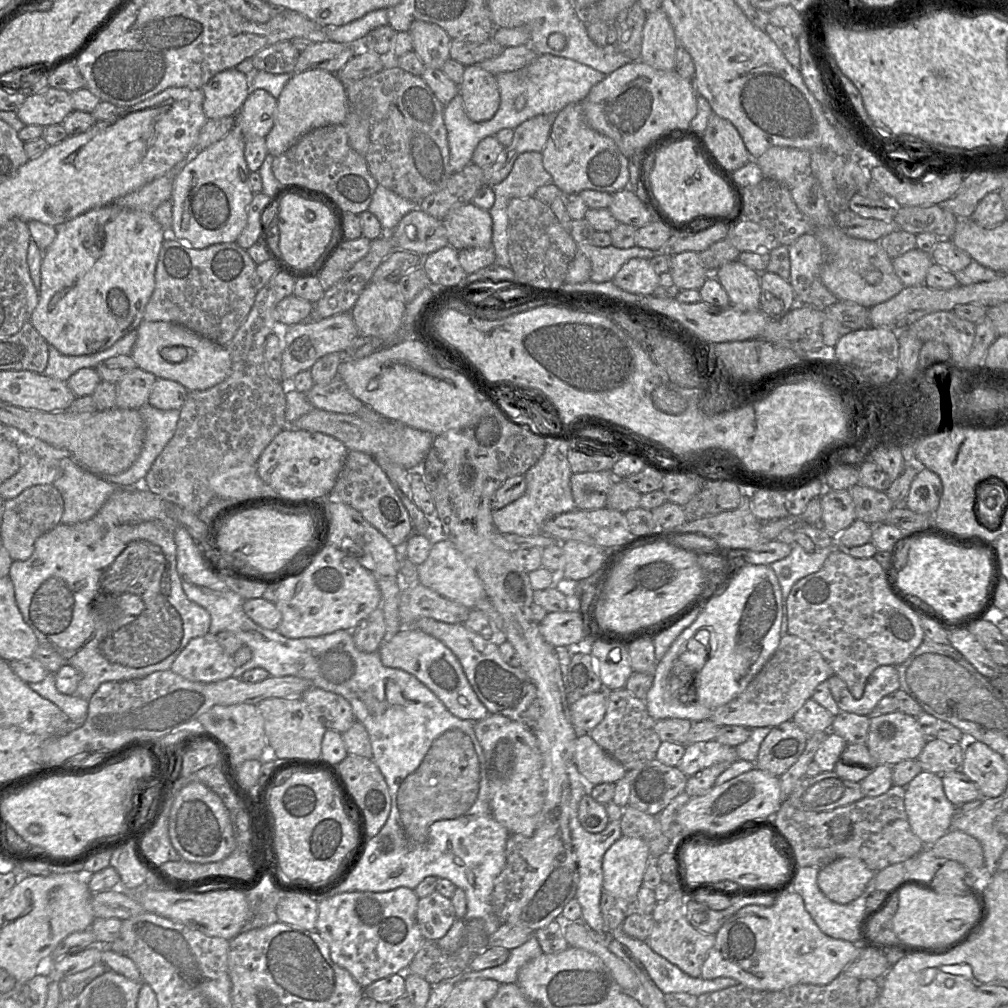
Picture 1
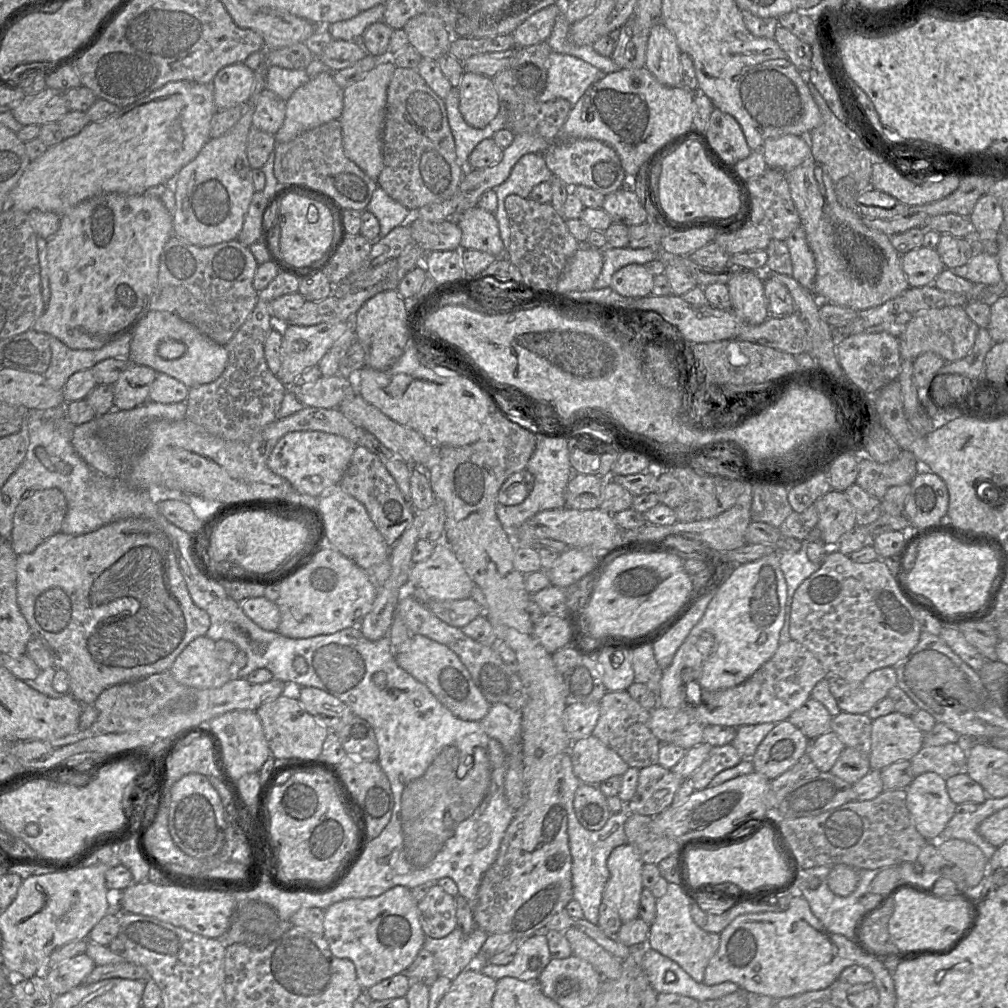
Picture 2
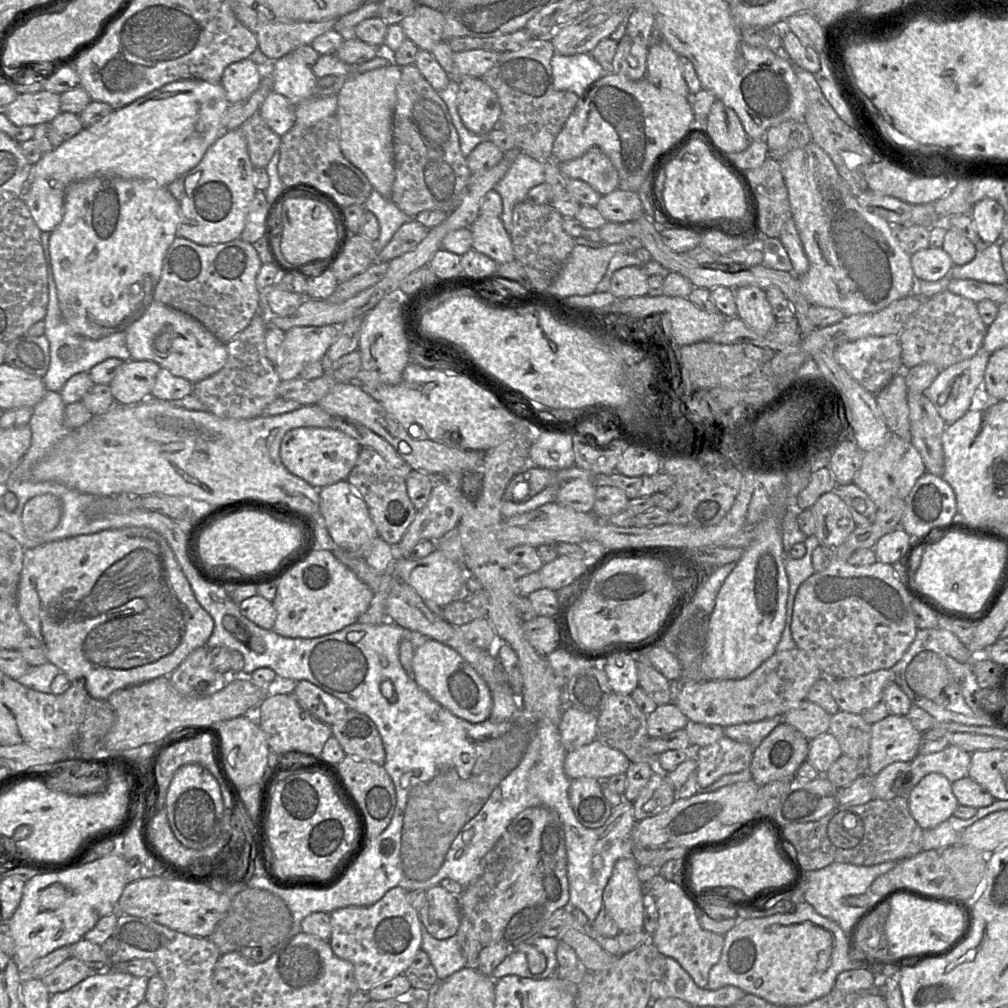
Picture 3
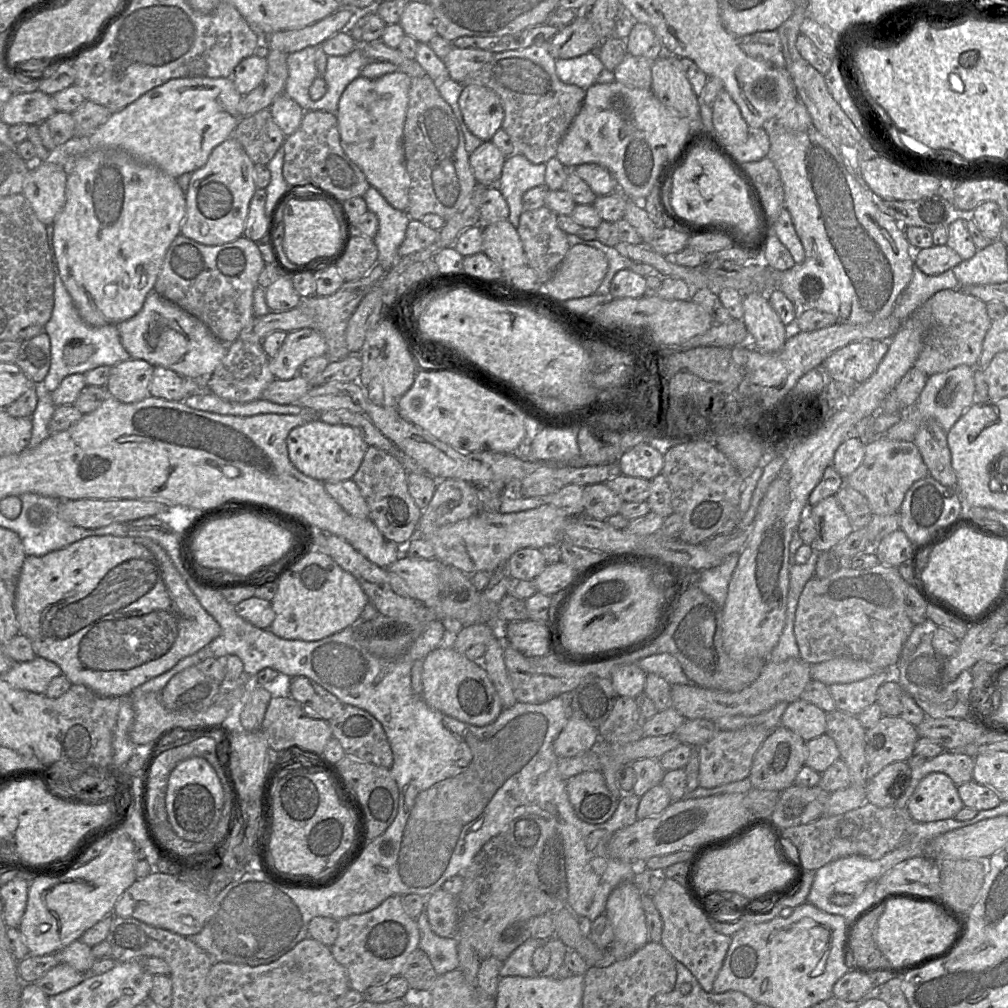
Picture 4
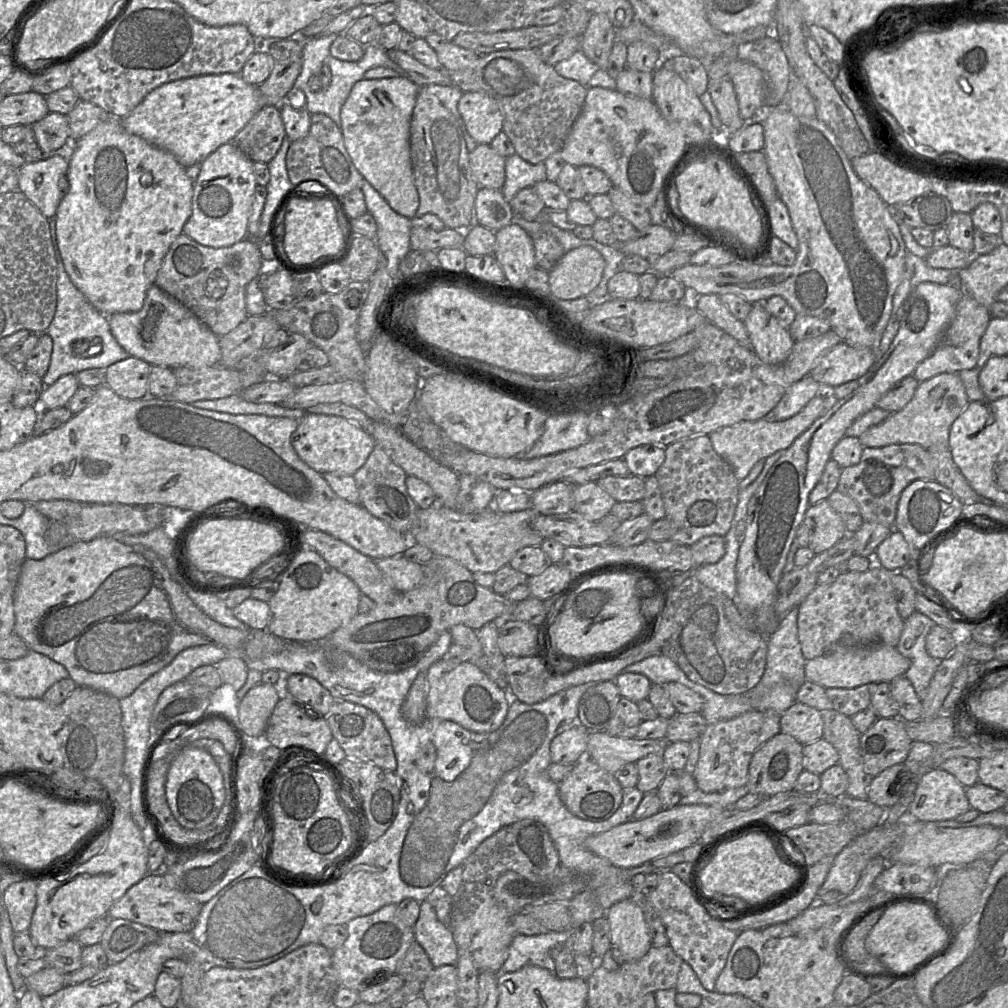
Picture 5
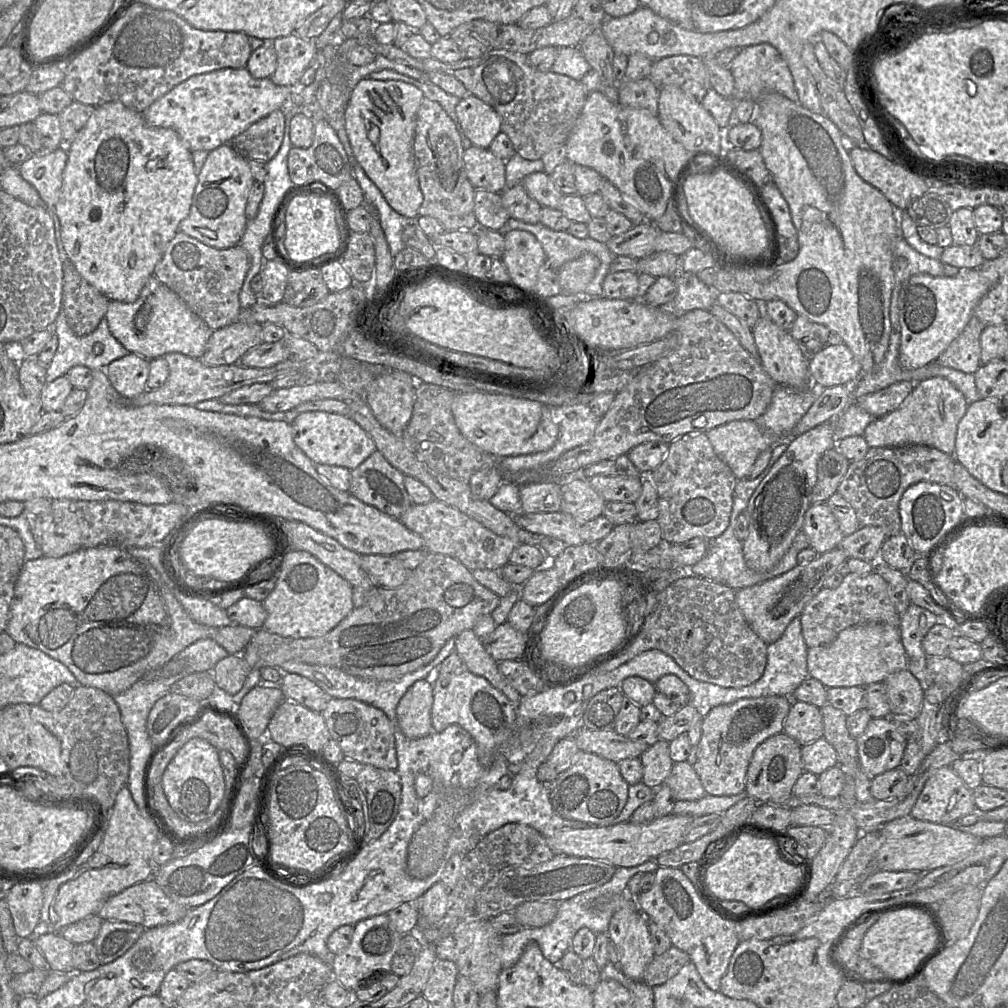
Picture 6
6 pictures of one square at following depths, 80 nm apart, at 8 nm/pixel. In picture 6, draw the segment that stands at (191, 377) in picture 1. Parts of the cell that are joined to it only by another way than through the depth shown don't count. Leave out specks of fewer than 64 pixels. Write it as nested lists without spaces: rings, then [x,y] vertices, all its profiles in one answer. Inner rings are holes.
[[[152,275],[133,303],[110,300],[105,315],[111,334],[130,352],[148,360],[181,353],[200,359],[213,330],[170,288]]]

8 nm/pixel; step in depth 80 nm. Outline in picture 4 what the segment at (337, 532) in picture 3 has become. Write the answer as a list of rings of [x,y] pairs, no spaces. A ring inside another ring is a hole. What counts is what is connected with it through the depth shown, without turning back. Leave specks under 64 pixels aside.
[[[352,480],[323,482],[327,493],[350,515],[369,518],[369,507],[357,484]]]

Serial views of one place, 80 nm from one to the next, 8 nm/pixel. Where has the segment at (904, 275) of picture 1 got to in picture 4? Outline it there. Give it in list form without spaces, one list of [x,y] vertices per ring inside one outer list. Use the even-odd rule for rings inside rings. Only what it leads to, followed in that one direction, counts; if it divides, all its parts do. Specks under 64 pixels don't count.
[[[946,244],[933,245],[915,251],[915,265],[926,275],[934,276],[952,269],[962,261],[957,252]]]

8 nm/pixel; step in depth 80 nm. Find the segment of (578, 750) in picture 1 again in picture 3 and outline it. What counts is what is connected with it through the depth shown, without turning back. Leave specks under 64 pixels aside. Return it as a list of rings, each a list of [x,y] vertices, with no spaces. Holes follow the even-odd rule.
[[[597,739],[567,752],[564,771],[568,778],[591,777],[604,781],[613,775],[624,774],[630,765],[627,756]]]

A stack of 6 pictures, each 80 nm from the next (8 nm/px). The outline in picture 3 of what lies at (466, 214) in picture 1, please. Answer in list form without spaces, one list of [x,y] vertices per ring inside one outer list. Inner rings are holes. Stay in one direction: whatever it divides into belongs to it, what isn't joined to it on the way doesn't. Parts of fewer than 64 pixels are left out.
[[[480,214],[469,230],[472,234],[472,250],[490,257],[497,264],[515,260],[511,237],[500,217]]]

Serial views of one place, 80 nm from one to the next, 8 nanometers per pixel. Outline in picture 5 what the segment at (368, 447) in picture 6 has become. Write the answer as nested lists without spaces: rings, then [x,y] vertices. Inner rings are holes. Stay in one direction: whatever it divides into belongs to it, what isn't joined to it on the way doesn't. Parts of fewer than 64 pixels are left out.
[[[306,413],[291,435],[300,459],[315,471],[353,476],[366,462],[376,443],[360,426],[339,416]]]

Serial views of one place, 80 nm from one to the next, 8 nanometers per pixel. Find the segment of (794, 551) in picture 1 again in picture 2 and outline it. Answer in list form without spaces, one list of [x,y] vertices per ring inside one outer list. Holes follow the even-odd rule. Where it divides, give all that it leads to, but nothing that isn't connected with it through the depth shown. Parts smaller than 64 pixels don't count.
[[[817,525],[809,531],[809,536],[801,541],[801,548],[798,551],[779,551],[779,566],[787,585],[784,623],[780,630],[779,645],[791,640],[789,624],[792,598],[795,590],[806,578],[817,571],[822,564],[811,562],[808,559],[806,549],[808,544],[814,541],[821,541],[821,533]]]

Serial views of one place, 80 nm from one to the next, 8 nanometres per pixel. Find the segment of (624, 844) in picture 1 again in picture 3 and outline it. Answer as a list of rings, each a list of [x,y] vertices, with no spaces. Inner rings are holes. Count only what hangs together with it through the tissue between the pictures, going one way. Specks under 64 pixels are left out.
[[[634,857],[619,859],[603,891],[603,907],[623,933],[644,930],[643,884],[638,879],[638,869]]]

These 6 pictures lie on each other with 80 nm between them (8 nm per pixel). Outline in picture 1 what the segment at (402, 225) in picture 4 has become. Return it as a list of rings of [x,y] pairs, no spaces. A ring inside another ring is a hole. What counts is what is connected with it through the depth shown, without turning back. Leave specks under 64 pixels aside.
[[[378,184],[368,211],[378,219],[384,235],[391,232],[406,214],[418,207],[419,203],[402,198]]]

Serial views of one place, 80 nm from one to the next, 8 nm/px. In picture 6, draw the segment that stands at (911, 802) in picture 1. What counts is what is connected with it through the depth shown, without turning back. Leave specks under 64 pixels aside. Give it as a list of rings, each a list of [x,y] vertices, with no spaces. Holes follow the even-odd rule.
[[[951,766],[938,769],[925,783],[910,816],[949,824],[976,811],[972,790]]]

